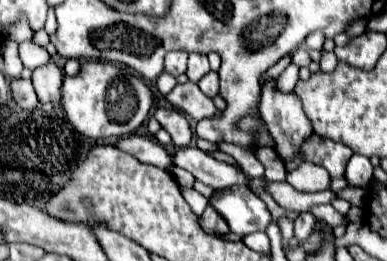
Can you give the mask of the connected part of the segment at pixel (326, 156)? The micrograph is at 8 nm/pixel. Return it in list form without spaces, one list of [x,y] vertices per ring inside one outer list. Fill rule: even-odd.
[[[316,132],[302,142],[302,158],[306,162],[324,166],[330,172],[330,176],[332,176],[330,190],[334,194],[348,186],[348,182],[344,180],[344,170],[346,170],[346,164],[352,154],[354,152],[346,144],[330,140],[330,138],[322,138]]]

